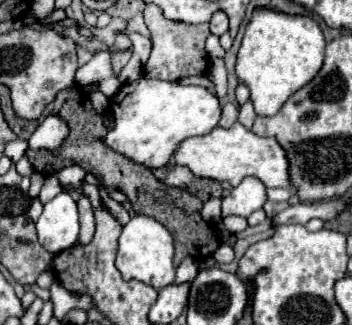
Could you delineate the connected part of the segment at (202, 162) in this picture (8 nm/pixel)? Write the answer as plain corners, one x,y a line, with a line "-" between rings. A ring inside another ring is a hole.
240,121
232,127
222,129
216,127
208,135
190,137
180,143
180,149
174,153
172,159
176,165
186,165
198,177
208,177
216,181
228,181
236,187
244,177
258,177
266,187
282,187
292,189
290,173
288,173
288,157
280,143
274,137
260,137
246,129

